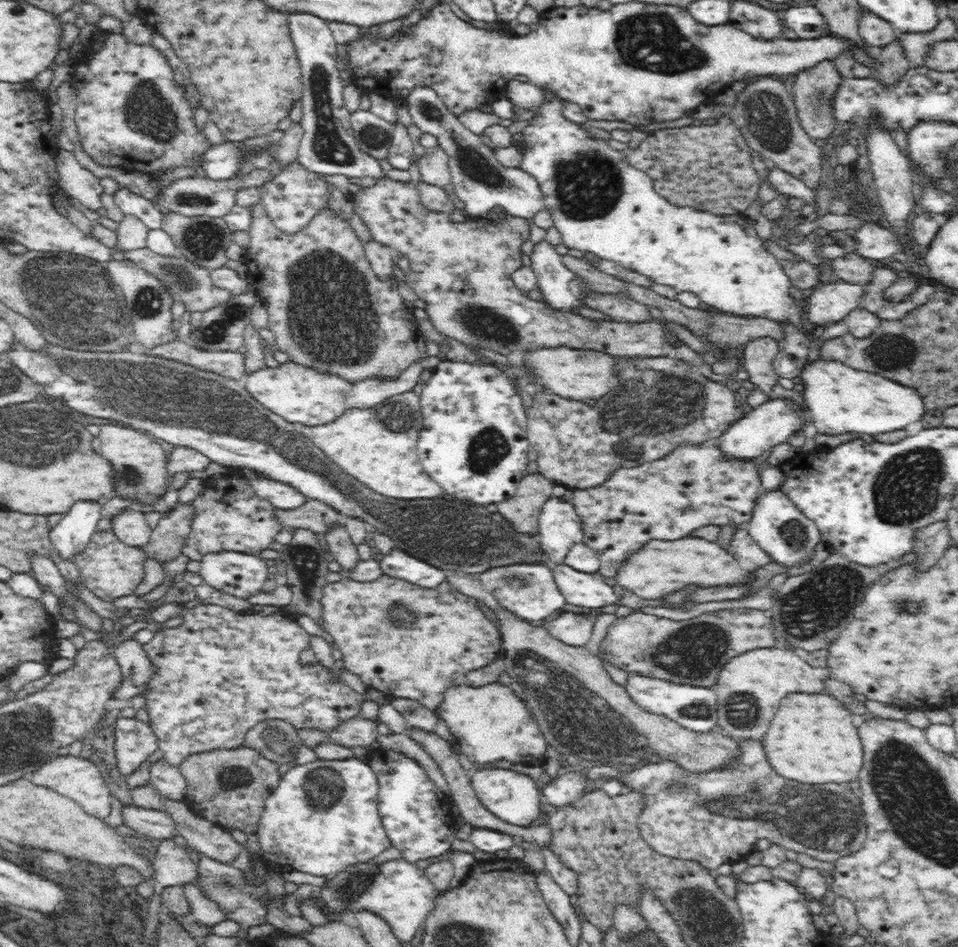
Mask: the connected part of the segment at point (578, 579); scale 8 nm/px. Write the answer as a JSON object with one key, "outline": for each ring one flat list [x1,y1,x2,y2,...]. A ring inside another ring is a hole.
{"outline":[[567,565,553,566,556,585,568,604,582,608,604,608,616,604,620,596,614,592,613,581,596,572,580,572]]}

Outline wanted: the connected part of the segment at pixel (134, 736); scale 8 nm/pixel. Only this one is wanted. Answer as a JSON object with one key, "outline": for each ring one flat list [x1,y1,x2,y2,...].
{"outline":[[120,717,116,725,115,749,119,771,131,775,159,748,158,737,149,723]]}

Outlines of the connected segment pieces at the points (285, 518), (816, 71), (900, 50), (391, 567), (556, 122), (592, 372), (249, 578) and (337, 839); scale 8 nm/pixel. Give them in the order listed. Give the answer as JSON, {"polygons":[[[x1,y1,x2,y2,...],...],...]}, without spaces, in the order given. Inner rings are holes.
{"polygons":[[[310,499,308,503,294,510,279,509,277,514,284,528,310,530,320,537,346,524,346,516,322,500]],[[824,60,824,62,820,62,814,68,804,70,804,72,800,72,797,75,791,95,795,102,797,118,799,119,802,130,804,130,810,139,820,138,823,140,828,138,832,133,834,122,836,121,833,119,827,103,842,80,843,78,838,75,831,60]],[[900,38,889,42,884,48,873,48,872,55,880,60,878,72,874,78,884,83,898,81,910,69,908,51]],[[397,544,388,554,380,557,379,561,386,575,420,587,438,587,447,576,444,570,417,560,400,549]],[[552,93,547,96,549,101,540,110,540,116,519,136,526,144,519,167,540,181,545,208,551,212,565,246,620,264,646,276,654,284,672,286,677,294,690,293,702,304,720,312,776,322,792,319,792,323,802,330,804,306,792,305,788,297,791,280,783,269,783,262,766,245,768,238,760,236,750,220,742,219,738,214,713,215,692,207,673,205,654,189,653,181,646,173,628,163,626,152,612,149,604,139,596,139,578,124,566,121,560,113,558,98]],[[545,347,528,353,527,364,535,370,535,380,558,396,584,401,587,398,598,400,606,396,622,380,616,369,614,357,597,351,576,348]],[[220,552,218,554,208,554,200,561,200,570,198,572,204,584,240,598,240,600,247,600,250,602,254,596,260,596,264,590,264,583,266,580,272,578,268,573,268,564,259,556,246,554,242,552]],[[353,756,344,760,317,759,287,771,265,801,256,835,261,844,259,860,277,862,293,870,325,877,332,872,342,872,348,864,376,858,393,846,380,816,376,775,366,761]]]}

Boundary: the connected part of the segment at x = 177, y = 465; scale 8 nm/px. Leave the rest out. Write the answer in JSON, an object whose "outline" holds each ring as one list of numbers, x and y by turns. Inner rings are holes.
{"outline":[[174,445,172,452,167,456,166,469,166,486,164,492,172,486,172,480,175,479,176,474,180,472,200,472,208,468,211,460,195,448,190,448,184,445]]}

